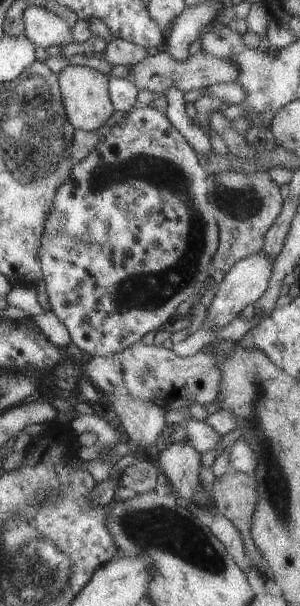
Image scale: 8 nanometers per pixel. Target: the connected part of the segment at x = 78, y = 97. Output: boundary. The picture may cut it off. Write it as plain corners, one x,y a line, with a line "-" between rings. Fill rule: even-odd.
66,66
59,73
59,88
70,125
82,131
97,131
112,116
115,109
109,98
109,78
92,68

